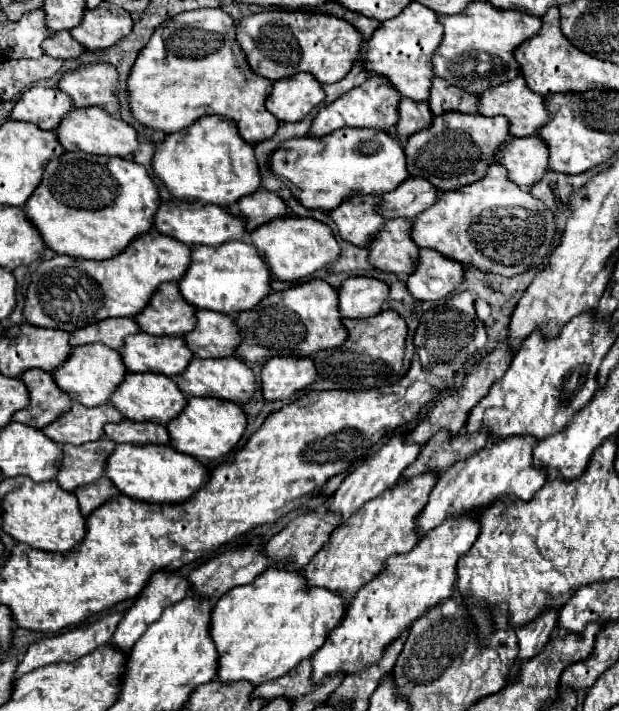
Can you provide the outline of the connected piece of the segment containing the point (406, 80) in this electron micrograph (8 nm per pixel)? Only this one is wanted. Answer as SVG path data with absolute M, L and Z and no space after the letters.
M410 2L396 18L390 18L382 22L370 40L362 42L360 60L364 64L364 70L368 74L384 76L404 98L412 100L426 100L428 98L428 82L434 76L432 74L432 62L430 56L440 44L442 30L436 14L428 10L426 6L420 6L418 2Z

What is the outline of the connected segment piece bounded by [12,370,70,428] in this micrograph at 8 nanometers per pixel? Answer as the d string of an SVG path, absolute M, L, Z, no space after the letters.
M26 370L20 380L30 392L30 404L12 416L14 422L42 428L56 420L64 410L68 410L70 398L58 390L52 374L44 374L44 370Z

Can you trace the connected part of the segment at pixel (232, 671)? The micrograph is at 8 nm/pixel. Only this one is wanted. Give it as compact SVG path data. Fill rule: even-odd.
M284 562L270 564L254 582L232 588L214 606L210 634L220 652L218 678L224 682L248 680L258 686L288 674L324 644L344 614L346 602L340 594L308 586L306 578L296 570L286 570Z

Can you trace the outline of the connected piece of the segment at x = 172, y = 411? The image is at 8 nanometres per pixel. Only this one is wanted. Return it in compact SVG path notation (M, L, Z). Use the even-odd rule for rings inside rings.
M128 372L126 378L120 382L118 390L110 396L110 402L114 408L128 420L134 422L160 422L166 424L172 418L176 418L184 406L186 406L186 396L174 386L172 378L158 374L158 372Z

